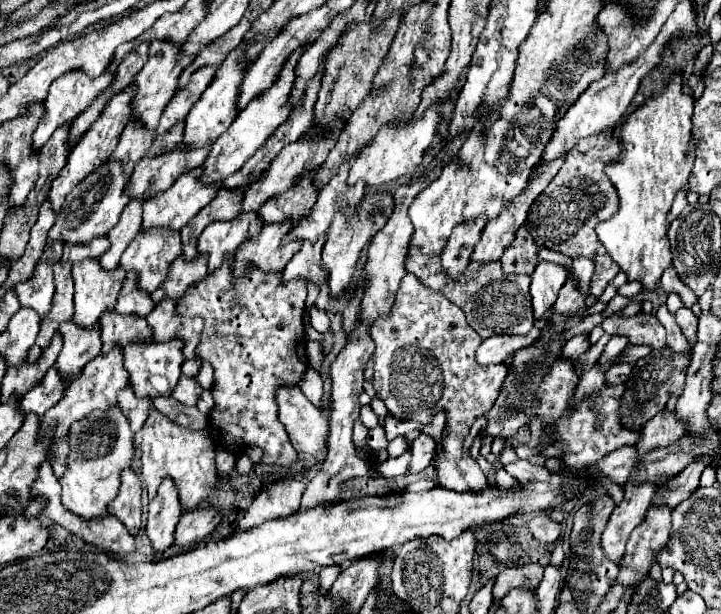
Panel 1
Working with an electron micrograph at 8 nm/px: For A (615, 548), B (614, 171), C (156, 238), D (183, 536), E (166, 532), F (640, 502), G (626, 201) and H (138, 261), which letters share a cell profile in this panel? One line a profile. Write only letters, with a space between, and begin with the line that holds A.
A F
B G
C H
D
E

